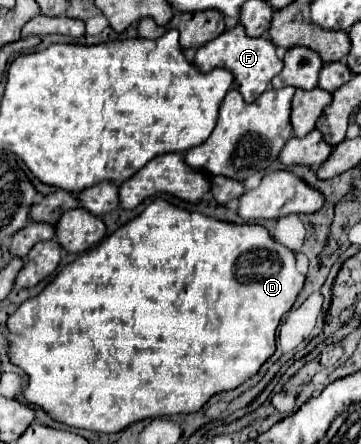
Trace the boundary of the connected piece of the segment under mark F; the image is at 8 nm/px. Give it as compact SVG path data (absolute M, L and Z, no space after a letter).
M237 24L231 30L225 30L221 36L217 36L215 40L207 42L205 46L201 46L195 54L193 64L199 68L199 72L207 74L215 68L225 68L233 74L233 82L235 88L241 92L241 96L245 98L247 104L251 104L253 100L257 100L271 84L271 78L277 76L283 68L283 60L277 58L275 54L275 46L269 38L249 38L243 32L243 26Z

